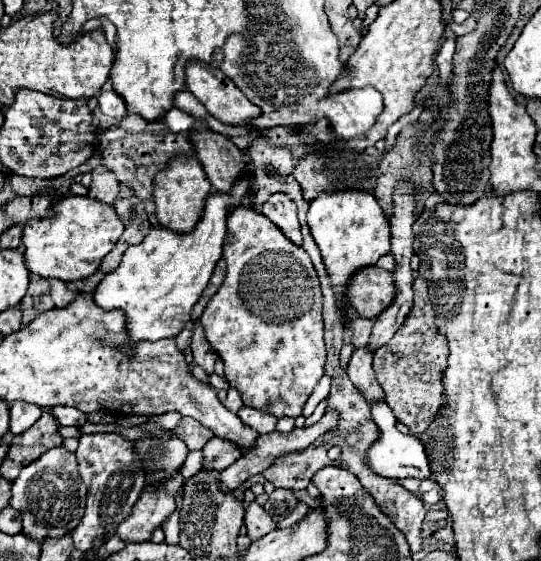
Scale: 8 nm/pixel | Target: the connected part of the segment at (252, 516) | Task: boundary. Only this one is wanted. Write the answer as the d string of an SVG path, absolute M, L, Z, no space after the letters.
M250 503L250 505L248 505L246 515L244 515L244 525L246 525L248 537L250 537L252 541L264 537L268 531L272 531L272 529L276 527L274 521L270 519L270 515L268 515L258 503Z

